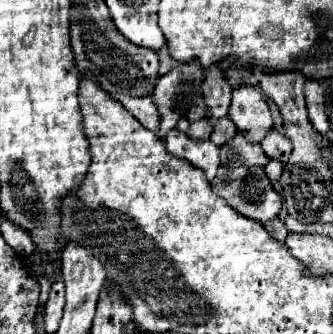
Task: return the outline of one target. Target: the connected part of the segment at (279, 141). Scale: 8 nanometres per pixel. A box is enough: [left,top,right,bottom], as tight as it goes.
[261,129,293,163]

